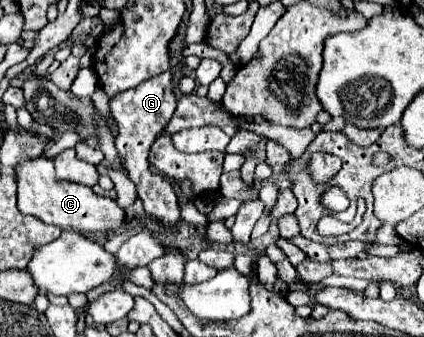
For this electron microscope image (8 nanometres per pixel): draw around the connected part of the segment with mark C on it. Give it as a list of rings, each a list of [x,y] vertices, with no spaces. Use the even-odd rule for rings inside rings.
[[[43,156],[17,166],[17,206],[23,214],[37,216],[45,224],[53,224],[63,230],[71,228],[75,232],[83,232],[83,230],[113,232],[127,224],[125,210],[119,208],[115,200],[97,196],[85,184],[57,180],[53,160],[47,160]]]

